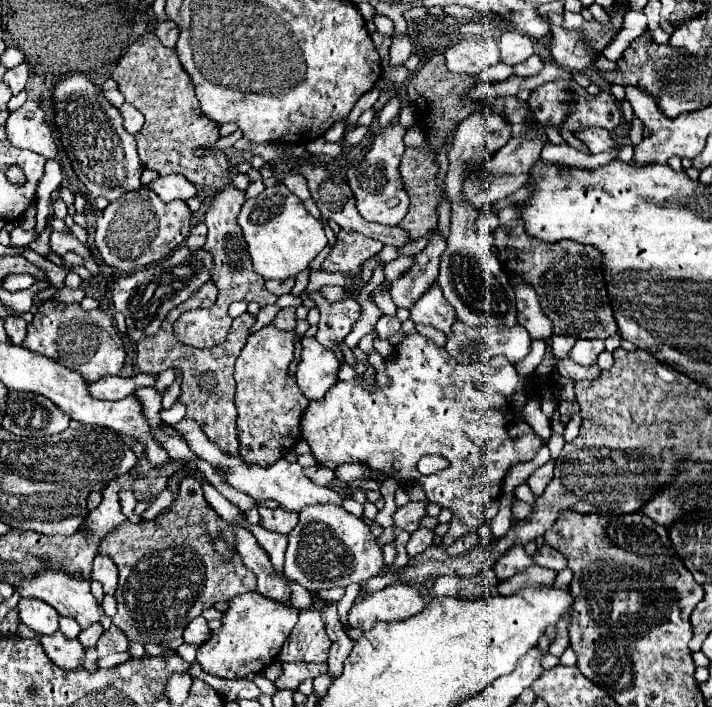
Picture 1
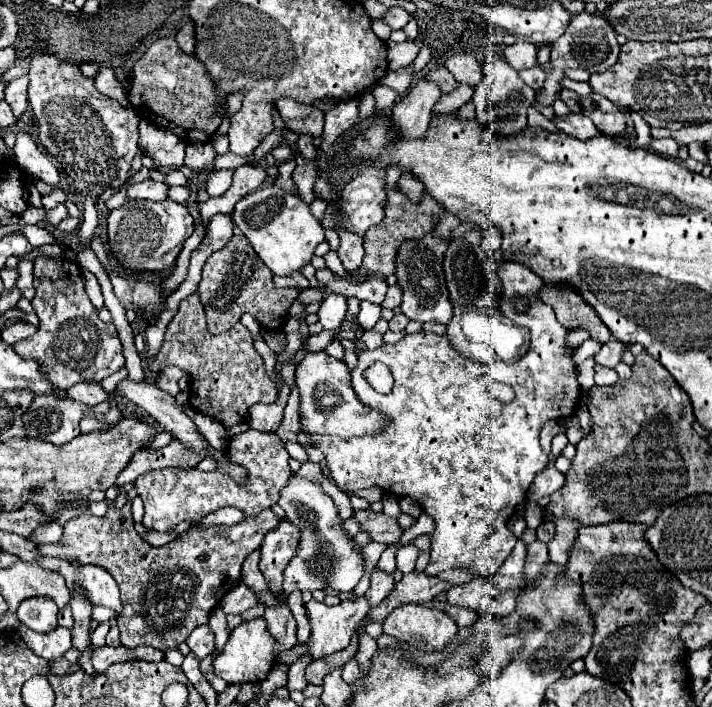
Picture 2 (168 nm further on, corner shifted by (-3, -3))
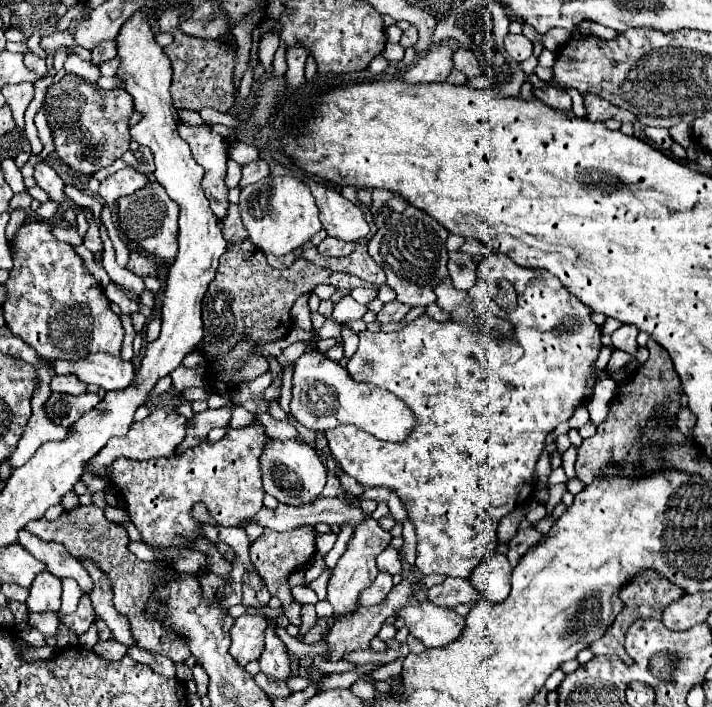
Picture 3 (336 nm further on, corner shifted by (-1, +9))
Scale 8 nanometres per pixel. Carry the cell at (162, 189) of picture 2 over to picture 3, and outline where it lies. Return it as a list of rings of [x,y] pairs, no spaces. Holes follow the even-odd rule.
[[[123,168],[111,176],[107,176],[103,182],[101,182],[101,188],[99,188],[99,196],[107,202],[107,204],[113,204],[117,202],[121,196],[127,196],[127,194],[133,194],[135,190],[143,188],[147,184],[147,176],[133,170],[133,168]]]

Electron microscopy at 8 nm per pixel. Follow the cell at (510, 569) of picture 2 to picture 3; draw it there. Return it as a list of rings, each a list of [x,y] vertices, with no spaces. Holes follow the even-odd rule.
[[[493,554],[469,574],[469,584],[479,590],[479,602],[499,604],[509,596],[511,588],[511,564],[503,554]]]

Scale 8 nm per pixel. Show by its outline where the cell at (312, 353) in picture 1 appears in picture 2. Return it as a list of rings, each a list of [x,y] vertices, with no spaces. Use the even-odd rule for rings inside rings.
[[[307,352],[295,370],[295,382],[301,392],[301,424],[303,432],[325,432],[335,436],[363,436],[383,428],[385,418],[359,404],[353,388],[351,374],[345,362],[329,356],[327,352]]]

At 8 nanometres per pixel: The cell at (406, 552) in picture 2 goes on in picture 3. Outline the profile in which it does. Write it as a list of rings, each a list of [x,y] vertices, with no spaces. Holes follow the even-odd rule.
[[[387,546],[379,556],[377,556],[377,570],[387,572],[387,574],[399,574],[401,572],[401,554],[399,550]]]

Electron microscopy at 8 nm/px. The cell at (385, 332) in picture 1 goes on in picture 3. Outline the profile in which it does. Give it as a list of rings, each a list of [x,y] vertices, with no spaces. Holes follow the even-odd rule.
[[[393,300],[389,304],[385,304],[379,312],[377,312],[377,322],[379,324],[387,324],[387,322],[401,322],[405,318],[405,314],[409,312],[411,308]]]

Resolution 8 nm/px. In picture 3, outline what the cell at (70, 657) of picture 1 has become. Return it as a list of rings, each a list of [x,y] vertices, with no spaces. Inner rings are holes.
[[[29,612],[29,622],[31,622],[33,628],[43,632],[45,636],[57,634],[57,628],[59,628],[59,618],[57,618],[55,612],[45,612],[45,614]]]

